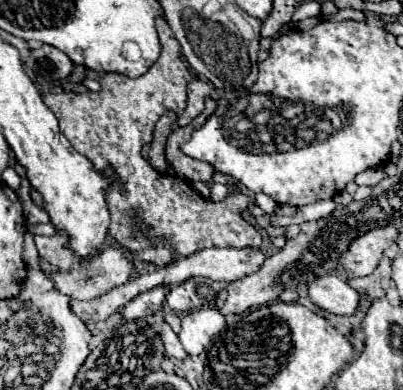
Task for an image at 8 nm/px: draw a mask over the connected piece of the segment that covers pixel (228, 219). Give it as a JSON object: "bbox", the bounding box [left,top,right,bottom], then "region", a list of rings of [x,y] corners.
{"bbox":[43,25,261,263],"region":[[[163,25],[157,29],[157,33],[159,33],[161,45],[163,45],[161,57],[153,63],[153,67],[145,75],[141,75],[137,79],[129,79],[125,75],[107,73],[103,77],[103,87],[99,93],[91,93],[91,91],[49,93],[43,97],[43,103],[59,119],[61,133],[69,139],[73,149],[79,151],[81,155],[85,155],[87,159],[91,159],[95,171],[99,171],[99,173],[103,173],[105,169],[115,171],[113,183],[105,191],[107,207],[111,213],[109,237],[115,243],[119,243],[119,247],[123,247],[125,251],[137,255],[141,261],[147,261],[147,257],[151,257],[151,255],[141,255],[143,251],[147,251],[151,247],[167,245],[167,261],[165,263],[169,263],[169,255],[171,255],[171,261],[175,261],[175,257],[187,257],[187,255],[191,255],[199,249],[205,249],[205,247],[261,247],[259,231],[241,217],[241,211],[247,209],[247,203],[249,203],[247,195],[235,191],[221,203],[213,203],[213,201],[205,203],[205,199],[197,191],[193,191],[193,187],[187,181],[181,181],[179,177],[173,177],[173,175],[157,173],[149,165],[149,161],[145,161],[142,155],[139,155],[143,144],[152,141],[153,127],[155,127],[159,115],[163,115],[165,111],[181,113],[185,109],[185,103],[187,103],[185,87],[191,81],[191,73],[189,73],[185,61],[181,59],[181,45],[173,37],[173,31],[167,25]]]}

